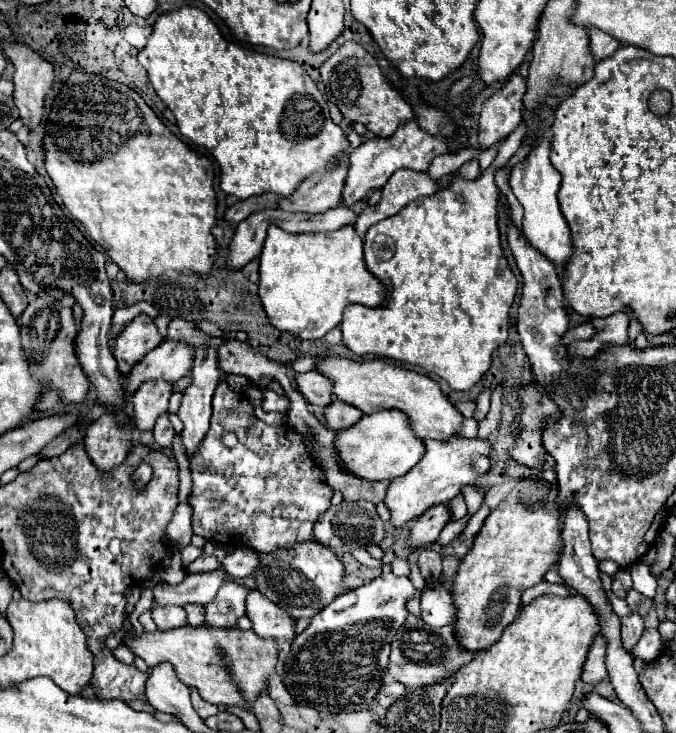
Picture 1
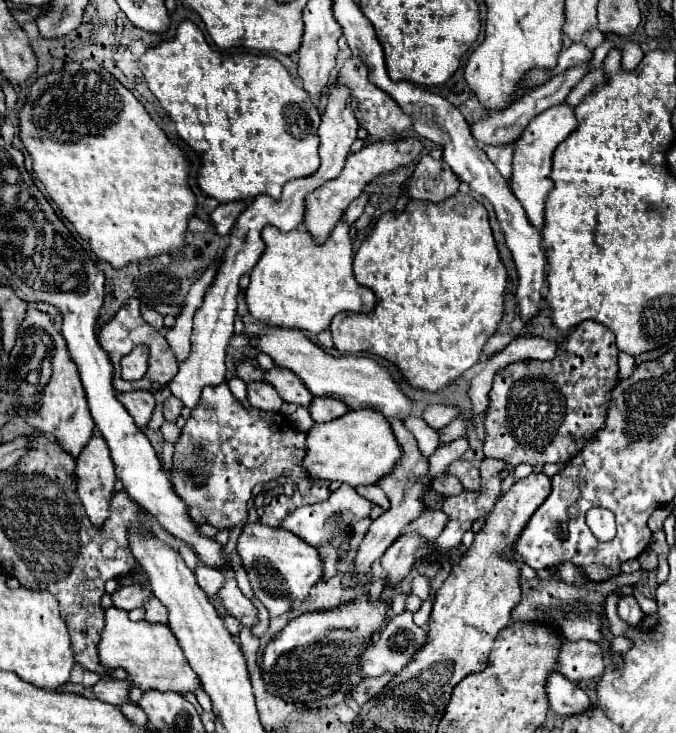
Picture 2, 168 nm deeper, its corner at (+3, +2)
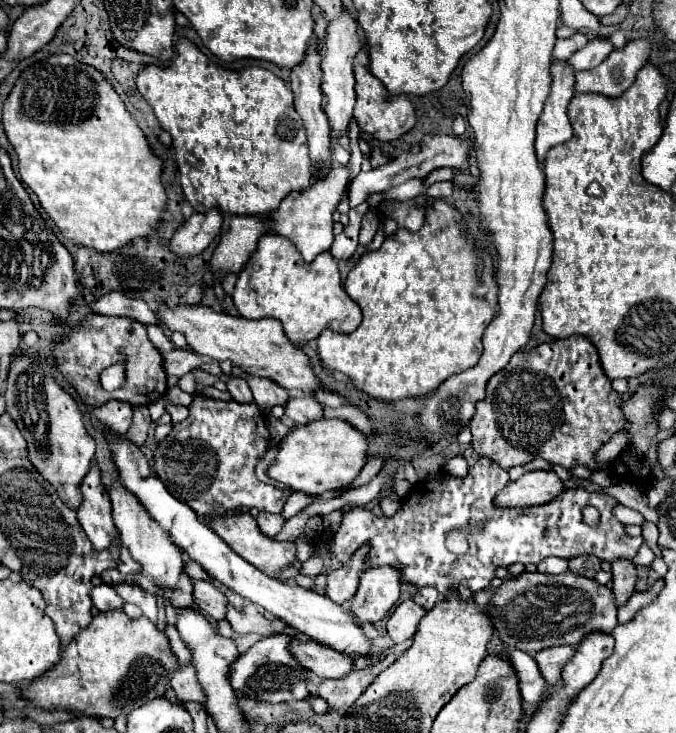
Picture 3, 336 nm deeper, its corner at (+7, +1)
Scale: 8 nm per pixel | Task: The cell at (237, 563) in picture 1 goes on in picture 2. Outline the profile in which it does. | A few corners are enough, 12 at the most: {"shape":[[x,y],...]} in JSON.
{"shape":[[196,568],[196,582],[208,594],[216,596],[230,570]]}

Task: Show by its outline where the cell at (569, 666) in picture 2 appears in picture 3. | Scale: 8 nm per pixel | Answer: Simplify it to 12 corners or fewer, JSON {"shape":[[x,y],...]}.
{"shape":[[550,647],[534,659],[550,687],[562,681],[576,647]]}

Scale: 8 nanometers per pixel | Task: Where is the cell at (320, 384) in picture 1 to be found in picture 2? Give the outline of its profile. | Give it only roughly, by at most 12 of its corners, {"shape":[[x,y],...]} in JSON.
{"shape":[[284,368],[266,370],[262,382],[284,402],[308,406],[312,394]]}

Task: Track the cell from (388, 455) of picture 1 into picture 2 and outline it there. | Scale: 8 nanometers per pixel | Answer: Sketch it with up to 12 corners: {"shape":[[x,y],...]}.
{"shape":[[364,408],[308,430],[308,478],[356,488],[402,450],[388,420]]}

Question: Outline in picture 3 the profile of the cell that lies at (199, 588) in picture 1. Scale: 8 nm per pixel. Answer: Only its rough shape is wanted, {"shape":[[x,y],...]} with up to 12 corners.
{"shape":[[114,585],[94,587],[92,603],[100,611],[124,607]]}

